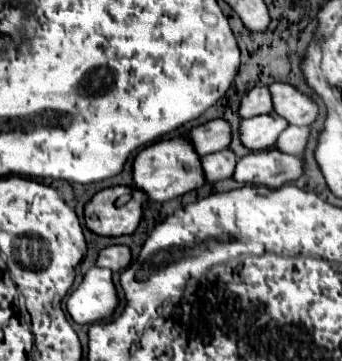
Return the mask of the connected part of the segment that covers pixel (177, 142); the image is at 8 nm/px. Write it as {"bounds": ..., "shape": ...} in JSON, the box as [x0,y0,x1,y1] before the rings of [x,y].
{"bounds":[133,136,205,202],"shape":[[[177,136],[153,142],[145,146],[133,162],[133,180],[135,186],[147,192],[151,202],[167,202],[185,192],[201,188],[205,184],[205,172],[201,170],[201,156],[193,150],[189,136]]]}

